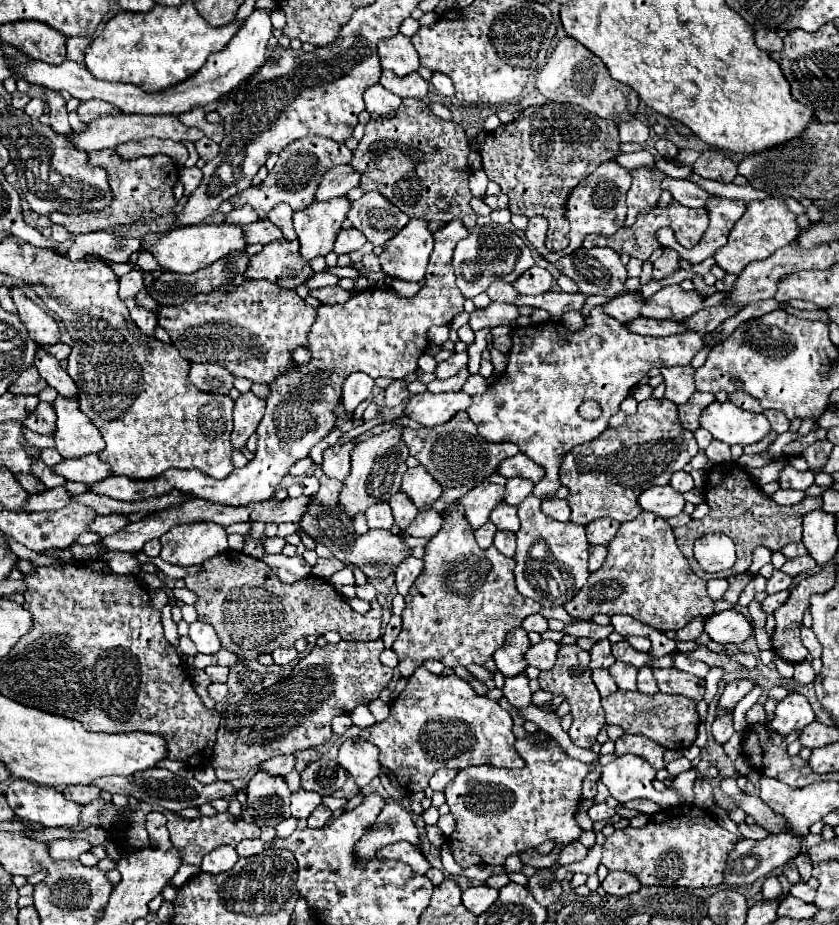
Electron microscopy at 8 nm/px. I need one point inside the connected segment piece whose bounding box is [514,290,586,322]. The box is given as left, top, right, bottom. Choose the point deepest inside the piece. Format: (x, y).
(555, 303)

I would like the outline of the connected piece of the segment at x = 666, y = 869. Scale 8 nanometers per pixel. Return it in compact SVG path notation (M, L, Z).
M674 808L662 810L652 816L644 828L624 828L616 830L604 842L602 864L608 870L624 870L640 880L642 886L686 886L686 888L706 888L706 886L720 886L724 880L724 866L730 850L736 846L738 836L724 830L708 812L700 808Z

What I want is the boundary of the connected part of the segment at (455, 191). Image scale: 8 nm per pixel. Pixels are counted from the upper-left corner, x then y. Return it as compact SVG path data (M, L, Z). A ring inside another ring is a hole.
M404 98L394 118L366 124L366 132L352 152L350 166L360 174L364 192L380 192L406 216L440 222L458 218L466 228L474 228L478 216L468 204L472 198L468 188L468 152L468 138L460 124L434 116L428 102Z

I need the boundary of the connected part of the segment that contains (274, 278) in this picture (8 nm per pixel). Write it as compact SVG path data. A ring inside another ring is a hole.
M278 240L250 258L248 278L264 278L282 288L296 288L312 276L312 268L298 252L298 240Z

